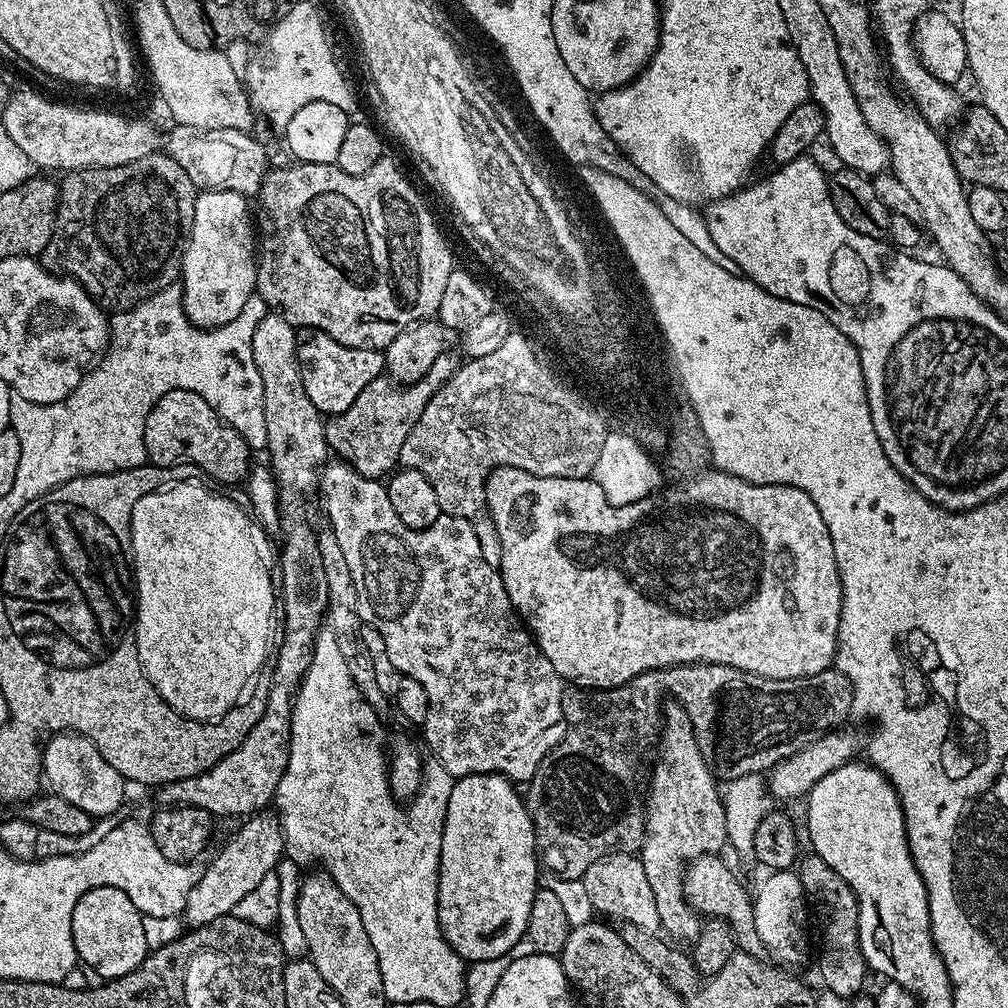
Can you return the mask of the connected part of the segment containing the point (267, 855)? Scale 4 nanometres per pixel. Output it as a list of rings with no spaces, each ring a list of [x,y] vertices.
[[[253,814],[247,819],[243,821],[244,824],[241,826],[240,829],[236,832],[236,837],[233,838],[232,841],[229,842],[228,845],[225,846],[224,849],[221,850],[220,853],[217,854],[216,857],[212,860],[212,865],[209,866],[208,869],[205,870],[204,873],[199,873],[198,879],[193,883],[192,889],[190,890],[190,894],[188,895],[188,901],[186,902],[186,906],[184,907],[182,916],[185,921],[187,919],[189,920],[189,925],[191,925],[192,928],[201,928],[204,924],[209,924],[210,922],[214,922],[219,916],[226,916],[232,913],[234,908],[237,906],[238,902],[242,901],[242,898],[246,897],[246,894],[249,894],[250,891],[254,890],[255,887],[258,886],[260,881],[262,881],[263,878],[266,877],[266,875],[270,874],[274,871],[277,864],[280,863],[282,857],[285,855],[284,850],[284,830],[281,827],[280,818],[279,815],[271,814],[272,816],[264,816],[268,814]]]

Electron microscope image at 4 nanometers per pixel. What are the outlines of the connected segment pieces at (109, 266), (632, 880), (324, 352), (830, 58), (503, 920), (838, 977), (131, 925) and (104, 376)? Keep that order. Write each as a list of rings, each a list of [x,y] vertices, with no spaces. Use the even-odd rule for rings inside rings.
[[[153,154],[146,158],[138,158],[134,162],[126,162],[122,166],[109,168],[77,168],[69,171],[68,176],[58,184],[58,199],[56,202],[56,225],[52,231],[50,242],[44,247],[42,263],[50,272],[63,274],[87,290],[88,295],[105,310],[113,313],[126,312],[138,306],[146,298],[158,294],[158,290],[166,290],[166,286],[177,283],[182,276],[182,238],[187,238],[192,233],[192,219],[194,206],[198,195],[197,185],[190,182],[190,174],[178,166],[172,158],[165,154]]]
[[[613,854],[603,860],[596,860],[582,879],[590,902],[601,917],[612,916],[613,921],[634,922],[634,926],[642,926],[642,930],[647,932],[656,932],[661,927],[662,913],[656,905],[657,889],[650,886],[650,878],[646,878],[646,870],[639,855]]]
[[[313,331],[296,345],[296,361],[300,367],[302,386],[306,386],[306,395],[310,402],[325,417],[331,418],[350,410],[354,398],[370,386],[370,382],[381,379],[385,371],[383,351],[375,348],[351,348],[342,346],[342,342],[334,342],[324,332]]]
[[[833,42],[832,48],[824,48],[824,56],[820,56],[820,60],[816,61],[816,58],[810,58],[810,56],[799,56],[800,61],[803,64],[810,64],[814,68],[818,68],[820,64],[820,70],[824,68],[828,74],[822,76],[818,70],[812,70],[811,74],[814,74],[814,78],[808,78],[808,80],[816,80],[818,86],[814,86],[810,89],[810,96],[816,105],[818,105],[822,111],[824,111],[824,129],[826,131],[826,140],[828,138],[828,144],[836,151],[836,156],[840,159],[839,163],[843,167],[850,168],[854,172],[863,172],[865,176],[871,178],[878,172],[885,171],[889,167],[889,148],[885,144],[885,140],[877,134],[870,125],[867,124],[867,120],[864,117],[864,111],[860,108],[860,103],[857,100],[857,96],[852,89],[850,82],[847,80],[847,71],[843,69],[842,61],[838,56],[838,45]]]
[[[461,776],[452,785],[452,794],[448,809],[446,810],[446,822],[442,834],[442,854],[440,855],[440,881],[438,882],[438,918],[440,929],[446,938],[446,942],[465,962],[479,962],[482,960],[500,960],[507,957],[512,947],[519,940],[525,939],[528,931],[528,919],[530,918],[530,906],[534,902],[534,894],[537,885],[534,881],[538,876],[538,849],[536,846],[536,827],[532,825],[532,815],[528,812],[528,806],[523,795],[515,792],[513,781],[506,776]]]
[[[814,854],[801,859],[798,864],[798,875],[801,886],[811,899],[816,899],[824,907],[828,915],[828,921],[824,924],[824,953],[820,956],[820,976],[824,984],[836,996],[848,996],[852,998],[861,991],[864,984],[864,972],[866,963],[862,949],[860,949],[860,901],[856,899],[855,893],[844,879],[822,858]],[[813,896],[813,898],[812,898]]]
[[[96,887],[79,899],[71,915],[71,933],[77,959],[107,980],[122,977],[140,965],[149,953],[146,932],[142,927],[144,916],[122,890],[114,887]]]
[[[104,354],[96,365],[89,367],[81,378],[80,384],[66,397],[53,404],[32,404],[21,396],[12,396],[12,418],[10,426],[18,434],[18,442],[22,442],[22,459],[18,461],[18,474],[14,477],[14,487],[10,497],[20,508],[24,508],[39,496],[44,496],[54,488],[59,488],[76,476],[96,476],[100,472],[125,472],[131,468],[142,466],[148,460],[148,451],[144,441],[146,418],[150,410],[157,404],[163,394],[169,393],[164,388],[164,372],[160,372],[160,364],[156,360],[148,360],[142,365],[144,384],[132,384],[124,372],[135,369],[133,360],[127,362],[123,358],[114,358]],[[30,464],[36,464],[32,472],[28,472]]]

